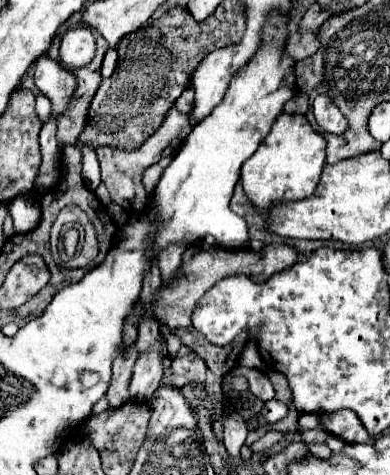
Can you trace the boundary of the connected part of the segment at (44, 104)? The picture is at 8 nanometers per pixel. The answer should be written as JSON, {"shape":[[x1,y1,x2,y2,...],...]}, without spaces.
{"shape":[[39,94,37,96,37,116,39,116,39,120,45,124,47,122,47,118,49,118,49,110,51,110,51,102,43,96,43,94]]}

